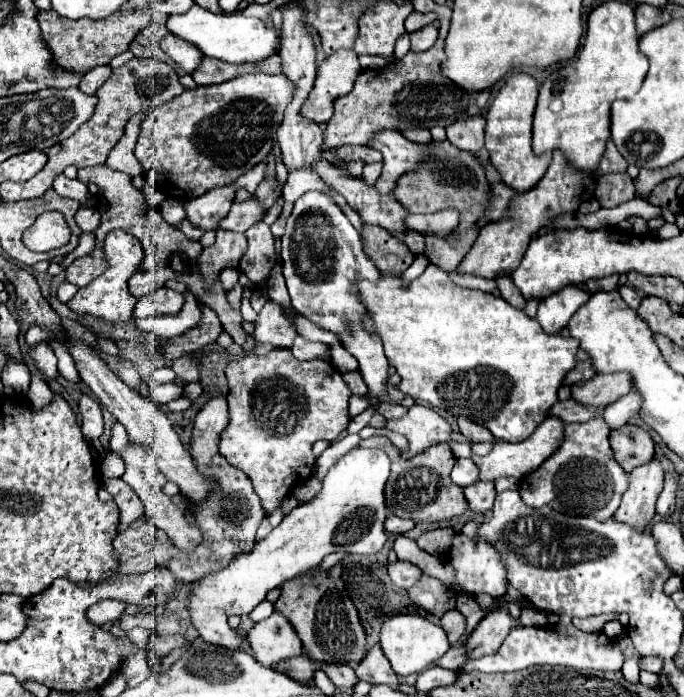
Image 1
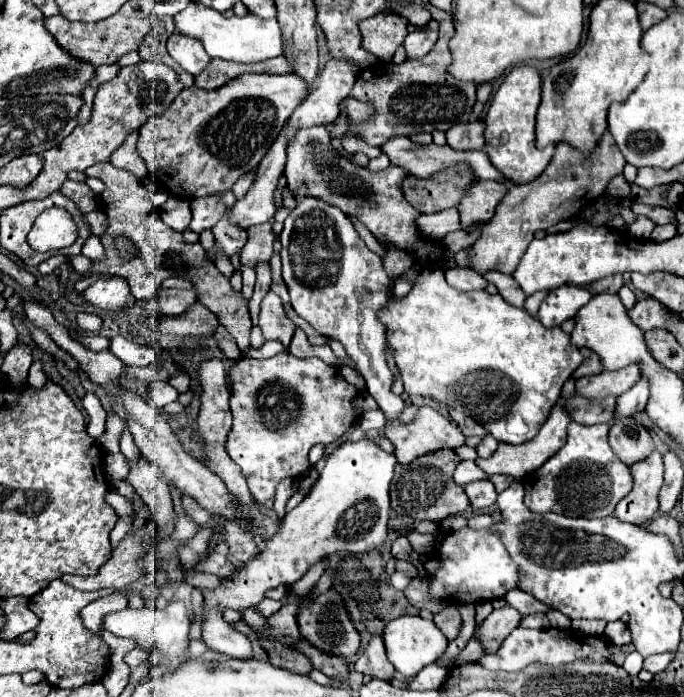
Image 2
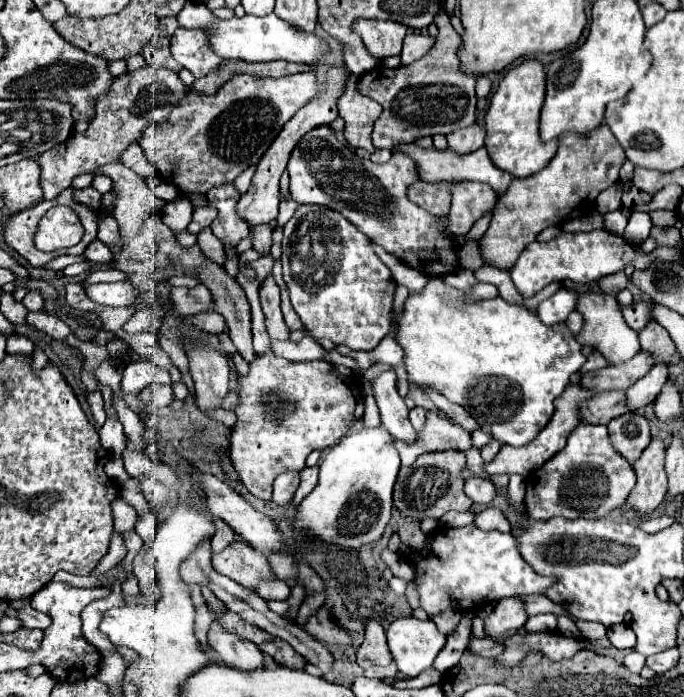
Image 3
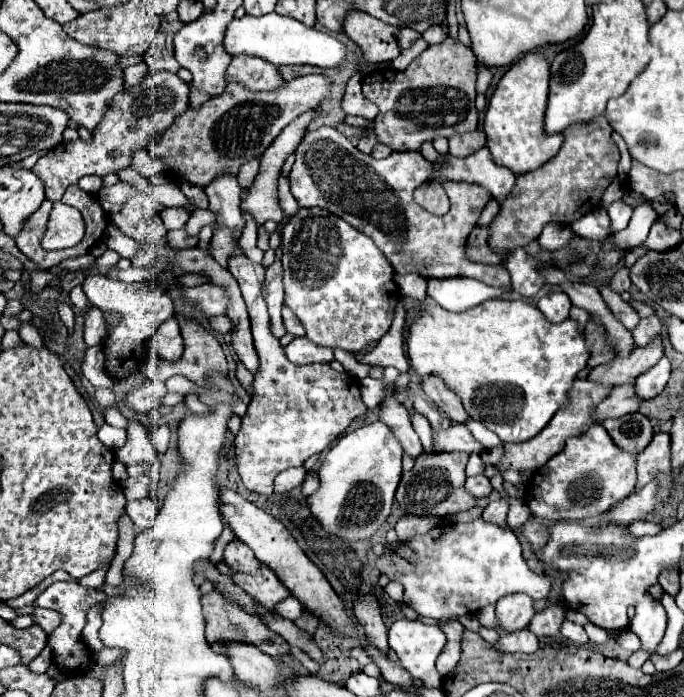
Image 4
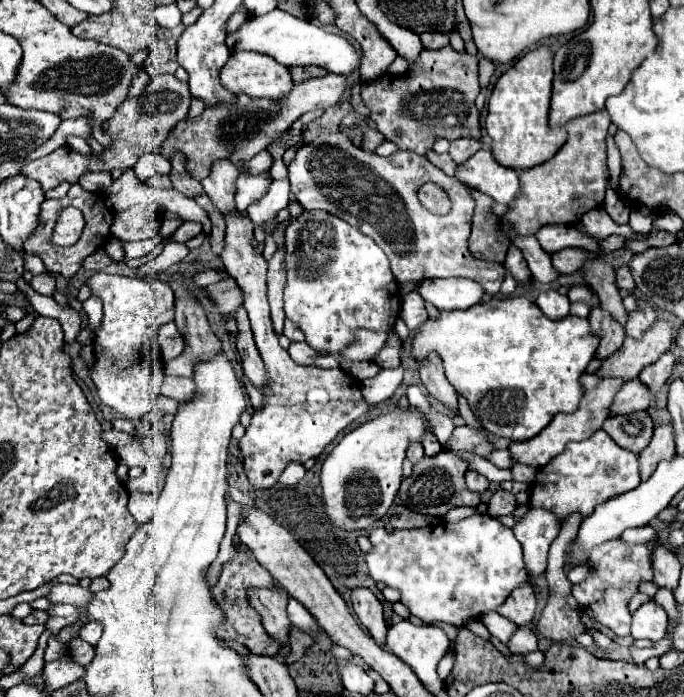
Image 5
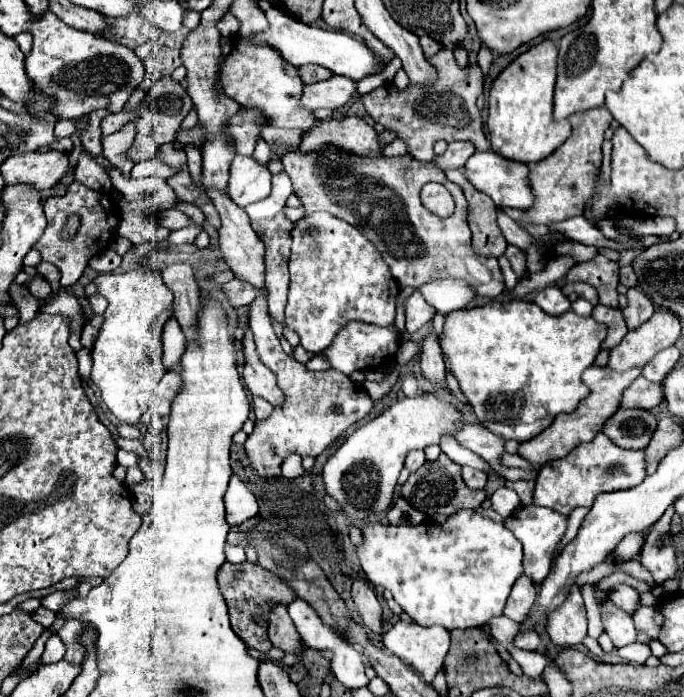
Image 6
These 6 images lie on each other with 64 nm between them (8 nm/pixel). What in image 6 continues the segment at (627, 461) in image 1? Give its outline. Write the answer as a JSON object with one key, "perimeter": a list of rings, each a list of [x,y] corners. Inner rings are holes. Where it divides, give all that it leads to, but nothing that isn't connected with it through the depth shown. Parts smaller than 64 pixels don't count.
{"perimeter":[[[618,410],[606,424],[604,434],[620,448],[644,450],[656,430],[656,418],[648,410]]]}

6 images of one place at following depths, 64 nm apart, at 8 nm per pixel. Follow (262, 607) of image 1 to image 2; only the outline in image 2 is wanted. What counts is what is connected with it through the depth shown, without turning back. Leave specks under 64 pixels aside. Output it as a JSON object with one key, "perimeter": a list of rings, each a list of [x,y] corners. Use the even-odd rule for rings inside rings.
{"perimeter":[[[264,598],[264,600],[256,606],[256,610],[260,612],[260,616],[272,616],[274,612],[278,612],[278,610],[280,610],[280,606],[282,606],[282,602],[276,602],[276,600]]]}

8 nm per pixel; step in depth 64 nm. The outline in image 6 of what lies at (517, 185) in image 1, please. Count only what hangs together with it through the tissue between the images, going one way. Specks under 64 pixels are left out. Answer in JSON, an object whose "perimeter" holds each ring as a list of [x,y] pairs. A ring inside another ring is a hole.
{"perimeter":[[[542,40],[528,52],[520,54],[500,76],[494,80],[488,98],[488,132],[496,154],[506,160],[520,160],[534,164],[550,156],[572,134],[570,122],[554,122],[552,96],[556,82],[558,50],[552,40]]]}

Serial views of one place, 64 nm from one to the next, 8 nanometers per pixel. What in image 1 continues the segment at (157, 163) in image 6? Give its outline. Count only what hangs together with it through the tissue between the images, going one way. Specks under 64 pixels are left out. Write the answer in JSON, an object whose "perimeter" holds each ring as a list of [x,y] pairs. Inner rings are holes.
{"perimeter":[[[146,110],[146,112],[138,112],[136,116],[132,116],[126,124],[126,132],[124,136],[118,140],[118,144],[112,148],[112,152],[108,154],[108,160],[106,164],[112,168],[112,170],[120,170],[120,172],[126,172],[130,174],[132,178],[142,174],[142,166],[138,164],[138,160],[134,158],[134,144],[136,144],[136,138],[140,134],[140,124],[146,120],[146,116],[150,116],[152,110]]]}

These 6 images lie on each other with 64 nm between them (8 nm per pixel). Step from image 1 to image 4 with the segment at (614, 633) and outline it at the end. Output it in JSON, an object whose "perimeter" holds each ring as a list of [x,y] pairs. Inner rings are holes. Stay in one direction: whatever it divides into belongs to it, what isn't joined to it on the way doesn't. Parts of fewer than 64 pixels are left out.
{"perimeter":[[[622,630],[622,632],[616,636],[616,642],[618,642],[624,650],[628,650],[628,652],[640,650],[640,640],[634,636],[632,630]]]}

